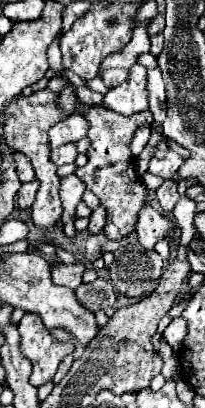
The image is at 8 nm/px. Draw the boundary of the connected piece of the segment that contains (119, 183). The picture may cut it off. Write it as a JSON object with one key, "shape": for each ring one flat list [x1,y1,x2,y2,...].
{"shape":[[96,105,96,107,88,107,84,111,84,117,90,123,86,135,90,139,90,149,86,151,88,163,76,169,76,175,86,183,86,187,100,199,102,207,106,209,106,219,108,219,104,225,106,239,124,241,128,239,130,233,134,233,134,227,138,223,138,211,148,203,148,191,136,173,136,163,134,163,136,159,132,157,128,143,136,129,154,123,153,115,150,110,133,115,118,115,116,111]]}

